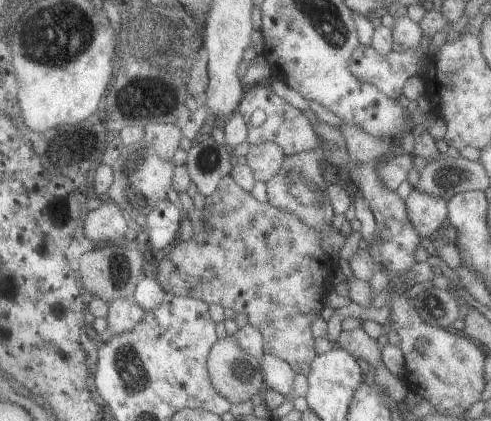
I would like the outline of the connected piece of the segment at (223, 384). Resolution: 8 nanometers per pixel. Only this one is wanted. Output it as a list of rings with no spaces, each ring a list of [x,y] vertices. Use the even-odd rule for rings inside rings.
[[[230,336],[217,339],[212,344],[207,355],[206,365],[209,380],[215,392],[227,399],[230,404],[245,402],[252,395],[261,393],[263,390],[263,377],[259,360],[250,354],[244,353]]]

